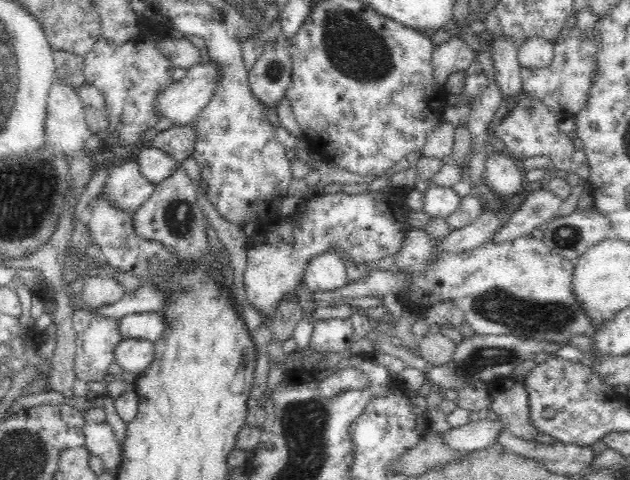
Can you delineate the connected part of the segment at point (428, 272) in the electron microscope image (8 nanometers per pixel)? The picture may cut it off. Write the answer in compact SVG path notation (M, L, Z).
M414 227L404 234L401 248L394 255L394 273L407 273L409 278L397 299L412 313L449 299L465 315L470 329L478 335L509 335L538 342L568 343L573 335L590 332L591 319L573 296L571 279L573 261L552 253L540 239L523 235L505 242L485 241L471 250L434 254L440 239L432 238L423 227Z

